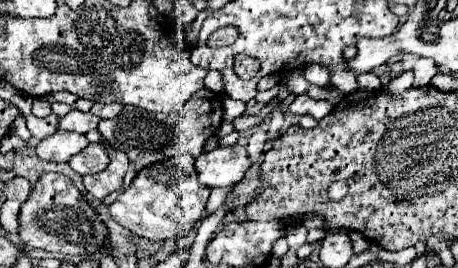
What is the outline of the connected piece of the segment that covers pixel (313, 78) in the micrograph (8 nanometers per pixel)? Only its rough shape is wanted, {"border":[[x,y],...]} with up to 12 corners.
{"border":[[307,65],[301,73],[309,83],[329,85],[325,65]]}

